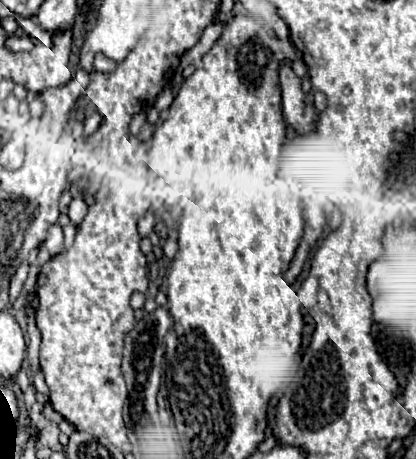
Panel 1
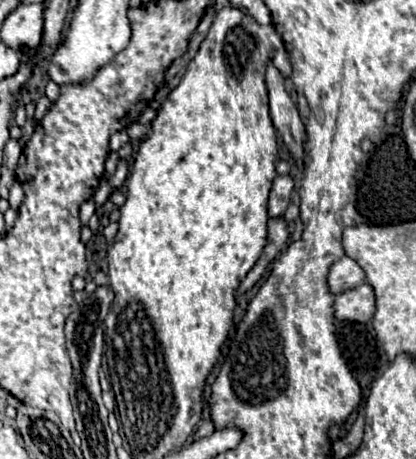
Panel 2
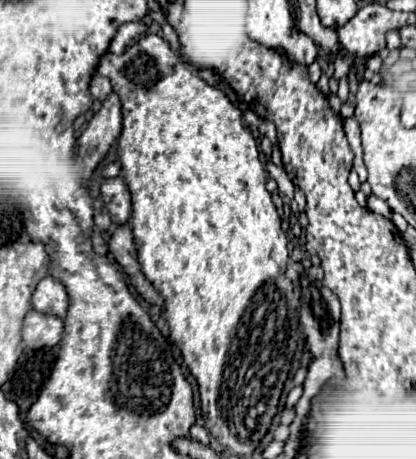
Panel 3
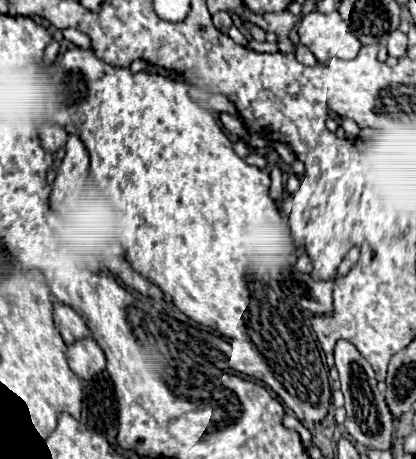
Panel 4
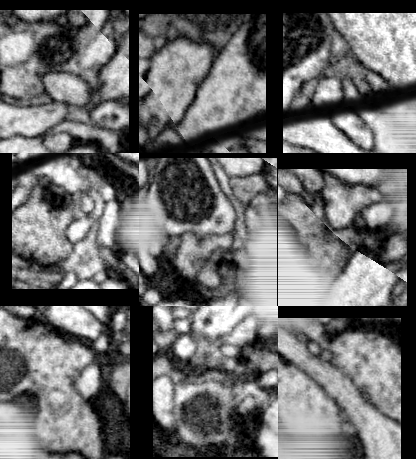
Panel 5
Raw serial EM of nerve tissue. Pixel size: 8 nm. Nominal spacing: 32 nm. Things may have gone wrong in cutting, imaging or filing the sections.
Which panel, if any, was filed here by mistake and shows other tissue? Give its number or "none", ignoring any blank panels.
5

